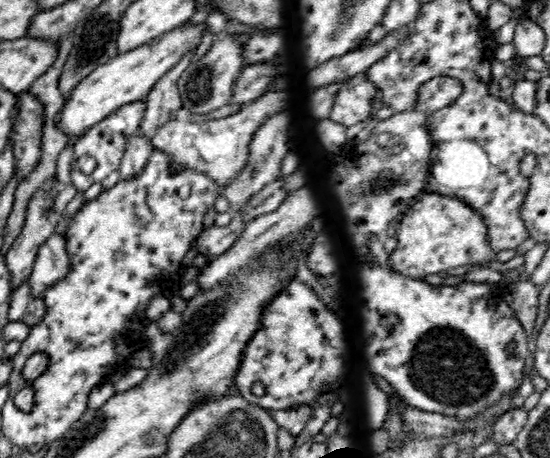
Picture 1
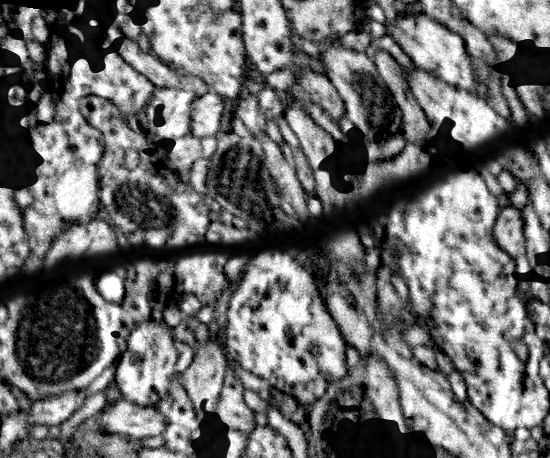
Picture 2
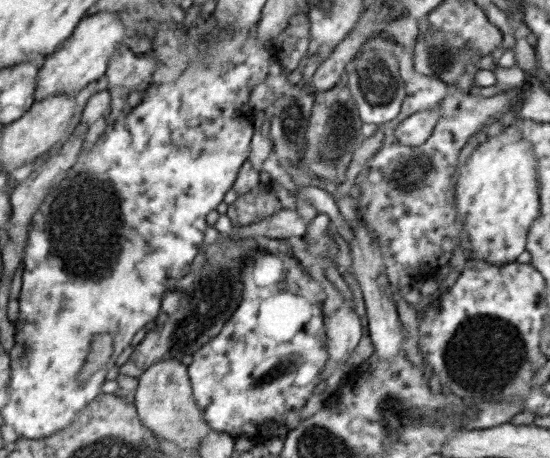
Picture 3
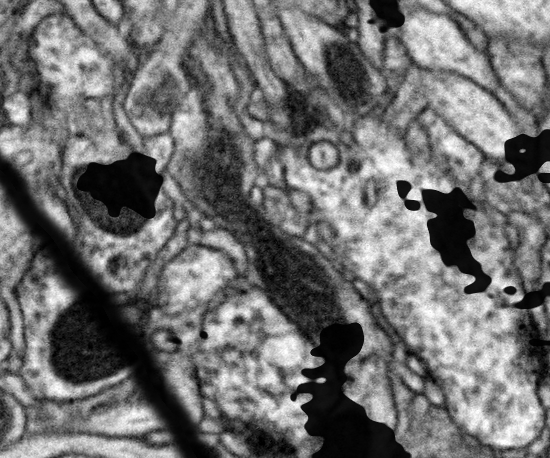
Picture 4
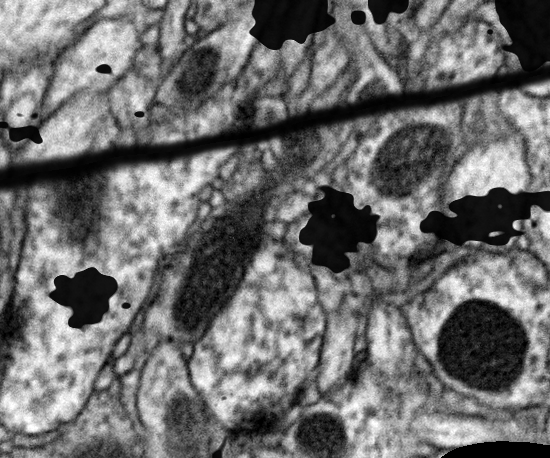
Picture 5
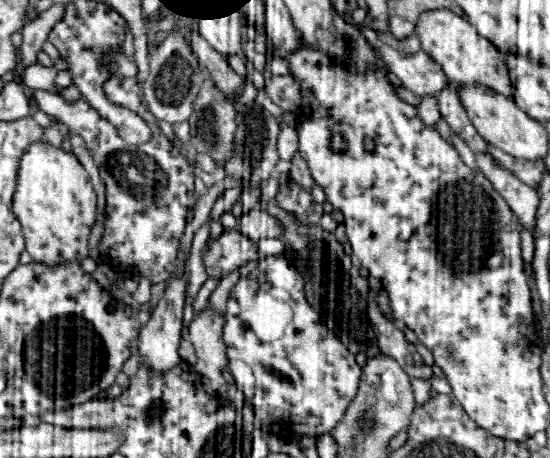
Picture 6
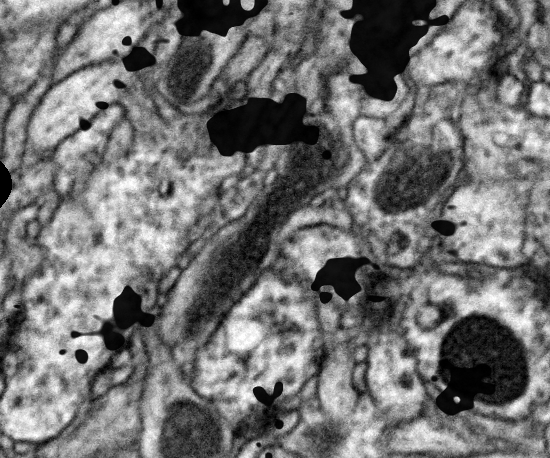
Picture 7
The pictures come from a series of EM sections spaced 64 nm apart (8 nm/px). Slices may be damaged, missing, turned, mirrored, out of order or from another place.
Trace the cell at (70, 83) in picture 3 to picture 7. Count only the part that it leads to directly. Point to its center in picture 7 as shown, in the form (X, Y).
(112, 31)

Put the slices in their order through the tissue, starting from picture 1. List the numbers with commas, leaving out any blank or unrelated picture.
1, 2, 7, 4, 5, 6, 3

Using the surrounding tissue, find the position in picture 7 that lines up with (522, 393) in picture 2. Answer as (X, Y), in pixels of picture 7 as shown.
(22, 409)

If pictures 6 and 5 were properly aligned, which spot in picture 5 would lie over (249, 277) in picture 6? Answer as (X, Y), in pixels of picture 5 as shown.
(298, 263)

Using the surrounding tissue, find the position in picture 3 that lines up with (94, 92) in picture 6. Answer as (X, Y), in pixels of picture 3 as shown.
(455, 92)

